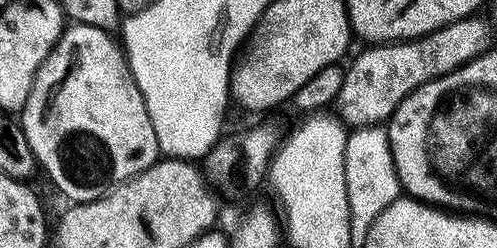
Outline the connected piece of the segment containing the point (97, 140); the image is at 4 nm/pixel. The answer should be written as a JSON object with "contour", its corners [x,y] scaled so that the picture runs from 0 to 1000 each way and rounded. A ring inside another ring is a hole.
{"contour":[[[139,97],[123,125],[107,214],[74,290],[38,488],[72,665],[91,681],[109,758],[133,782],[147,823],[205,798],[229,750],[284,702],[320,645],[312,516],[304,516],[304,468],[260,282],[260,238],[237,157],[197,105]]]}

